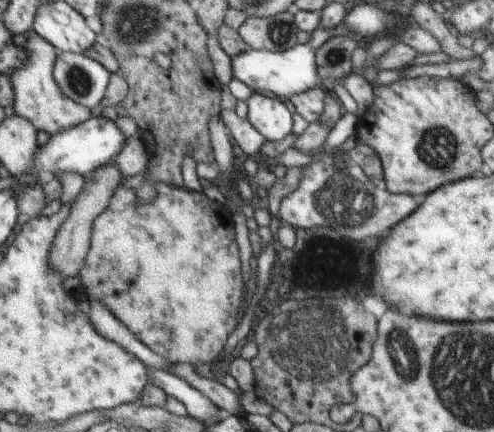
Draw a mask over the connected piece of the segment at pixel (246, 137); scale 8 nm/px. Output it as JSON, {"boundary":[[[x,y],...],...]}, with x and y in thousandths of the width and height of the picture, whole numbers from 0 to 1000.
{"boundary":[[[451,190],[443,192],[445,213],[445,273],[453,289],[462,296],[468,322],[476,324],[476,333],[488,343],[502,363],[516,366],[528,356],[532,331],[538,319],[524,310],[518,296],[498,273],[484,273],[476,262],[476,243],[480,234],[464,206],[460,206]]]}

